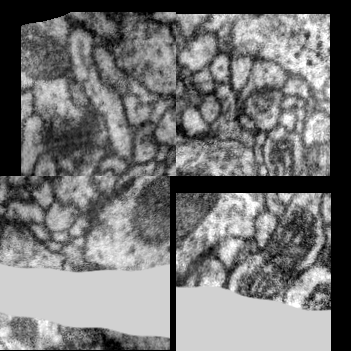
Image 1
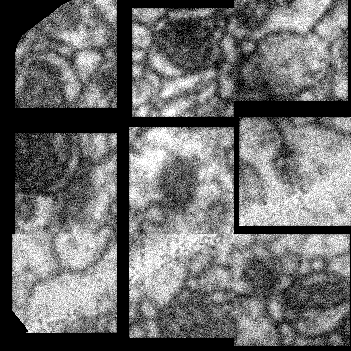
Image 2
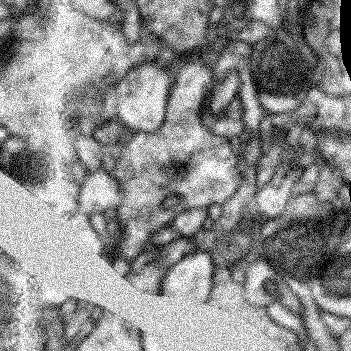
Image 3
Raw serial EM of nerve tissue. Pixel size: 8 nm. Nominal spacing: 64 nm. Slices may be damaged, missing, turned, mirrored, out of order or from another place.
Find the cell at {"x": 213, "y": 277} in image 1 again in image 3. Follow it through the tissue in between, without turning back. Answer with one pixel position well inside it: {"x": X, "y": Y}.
{"x": 190, "y": 219}

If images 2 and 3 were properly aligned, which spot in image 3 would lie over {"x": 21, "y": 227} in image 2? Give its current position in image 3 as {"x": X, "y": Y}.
{"x": 263, "y": 299}

